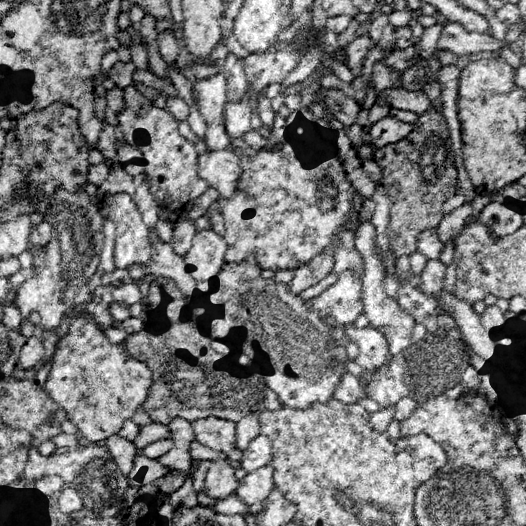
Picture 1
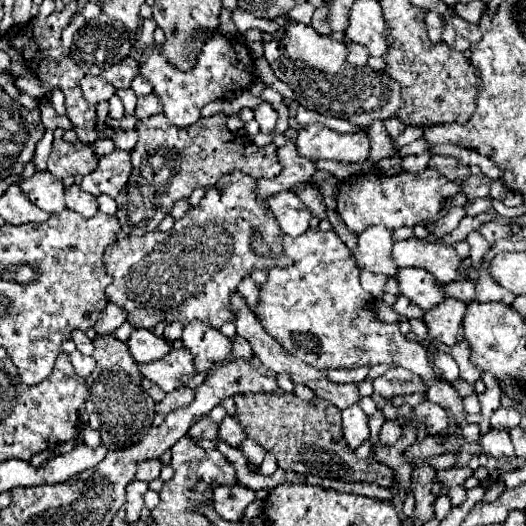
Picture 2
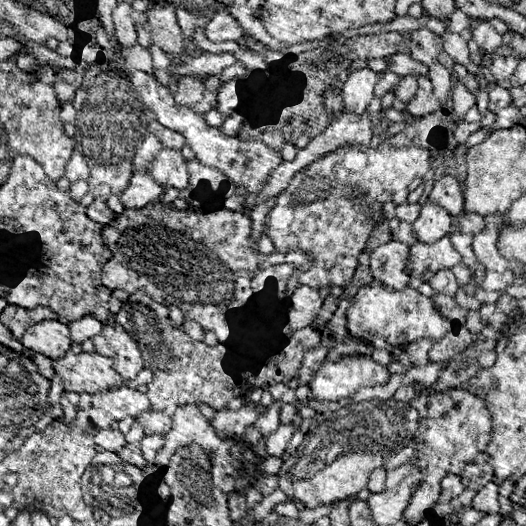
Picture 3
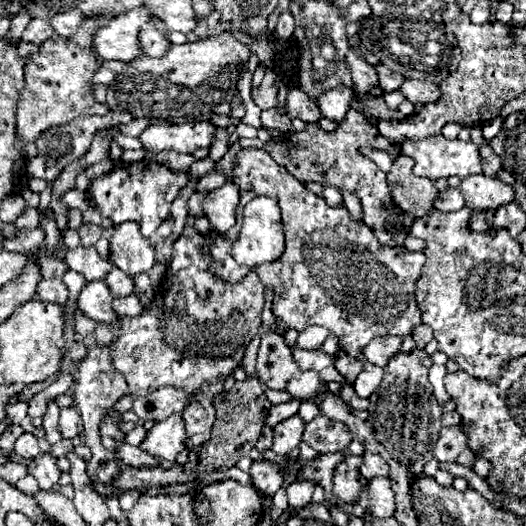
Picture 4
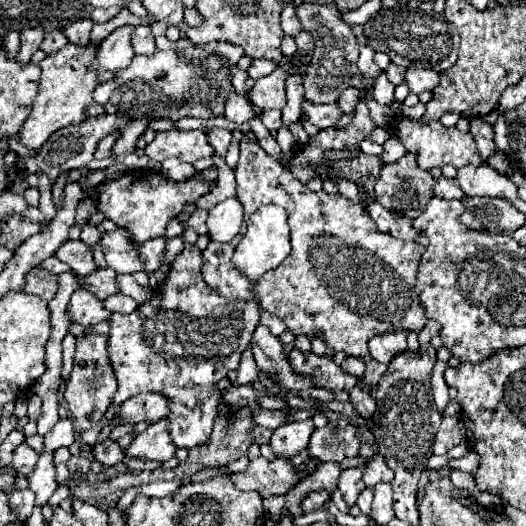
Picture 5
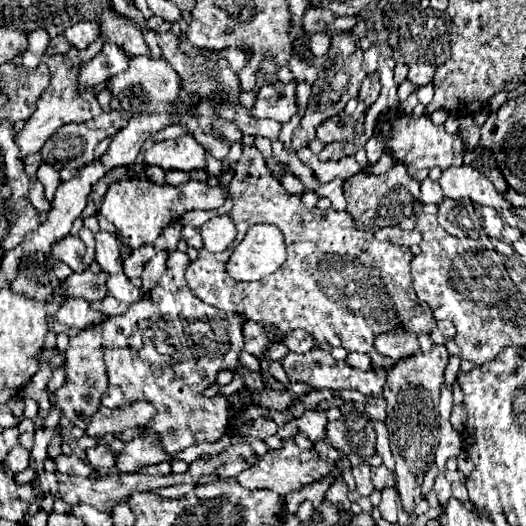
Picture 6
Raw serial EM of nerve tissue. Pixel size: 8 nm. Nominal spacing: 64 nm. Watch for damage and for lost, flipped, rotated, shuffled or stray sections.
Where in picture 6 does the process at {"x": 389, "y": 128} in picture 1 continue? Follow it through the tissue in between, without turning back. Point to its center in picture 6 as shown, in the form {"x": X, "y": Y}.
{"x": 144, "y": 451}

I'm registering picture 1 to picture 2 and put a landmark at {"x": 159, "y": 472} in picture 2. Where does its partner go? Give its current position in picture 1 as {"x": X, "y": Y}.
{"x": 491, "y": 304}

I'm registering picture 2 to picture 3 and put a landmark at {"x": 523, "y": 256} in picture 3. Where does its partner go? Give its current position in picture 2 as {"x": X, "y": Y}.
{"x": 523, "y": 254}

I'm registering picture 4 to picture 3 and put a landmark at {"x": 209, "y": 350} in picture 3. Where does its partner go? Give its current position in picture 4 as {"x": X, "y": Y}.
{"x": 319, "y": 178}

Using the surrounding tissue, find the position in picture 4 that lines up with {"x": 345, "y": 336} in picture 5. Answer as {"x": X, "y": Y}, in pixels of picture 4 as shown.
{"x": 343, "y": 338}

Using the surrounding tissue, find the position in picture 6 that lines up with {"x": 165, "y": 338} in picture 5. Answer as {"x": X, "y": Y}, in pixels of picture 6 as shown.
{"x": 158, "y": 340}

